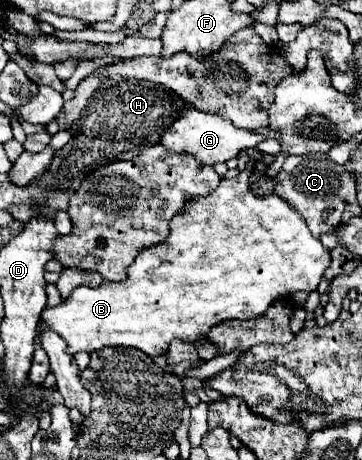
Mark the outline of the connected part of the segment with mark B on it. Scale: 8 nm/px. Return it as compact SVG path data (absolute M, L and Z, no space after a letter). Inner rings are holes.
M250 159L246 169L242 173L238 173L234 179L222 179L218 189L214 189L210 195L206 197L198 197L198 199L192 199L188 201L186 209L182 215L176 215L172 221L170 221L170 235L168 239L158 245L158 247L150 247L150 249L144 249L136 259L134 263L128 267L128 279L126 281L120 281L120 283L102 283L98 289L90 289L90 287L76 287L72 291L72 295L62 301L62 305L58 307L46 307L42 317L40 317L40 323L42 327L50 327L52 331L56 331L60 337L66 339L68 343L68 351L74 355L78 351L86 351L86 353L92 353L92 351L98 351L102 347L136 347L148 355L164 355L164 351L168 349L170 341L172 339L182 339L182 341L188 341L188 343L194 343L202 337L208 335L208 331L216 325L216 323L222 323L226 319L256 319L258 315L262 315L272 301L280 299L280 297L288 297L288 295L294 295L296 291L304 291L304 293L312 293L318 289L326 269L330 267L330 249L326 249L320 239L316 239L314 235L310 235L310 229L306 227L306 221L302 219L302 215L298 215L298 211L294 211L294 207L290 207L290 203L286 203L286 199L280 199L278 195L270 193L270 195L254 195L254 191L250 189L250 183L248 183L248 177L254 173L254 161Z

